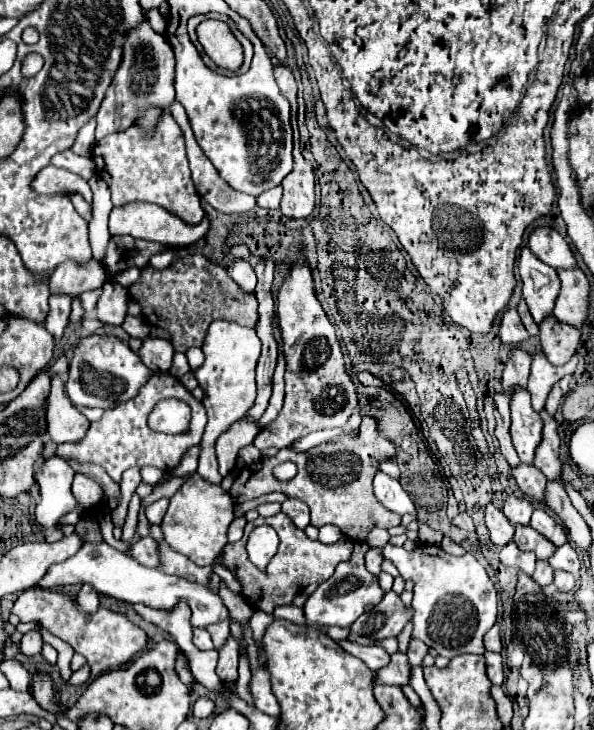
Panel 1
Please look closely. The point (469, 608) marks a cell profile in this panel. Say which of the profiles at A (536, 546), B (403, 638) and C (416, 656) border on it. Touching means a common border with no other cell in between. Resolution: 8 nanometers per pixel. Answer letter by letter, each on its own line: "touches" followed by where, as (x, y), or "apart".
A: apart
B: touches (413, 627)
C: touches (421, 640)

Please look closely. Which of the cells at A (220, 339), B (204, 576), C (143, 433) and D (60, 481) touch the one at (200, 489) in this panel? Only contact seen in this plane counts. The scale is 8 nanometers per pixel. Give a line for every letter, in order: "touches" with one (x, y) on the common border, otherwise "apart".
A: touches (206, 480)
B: touches (181, 552)
C: apart
D: apart

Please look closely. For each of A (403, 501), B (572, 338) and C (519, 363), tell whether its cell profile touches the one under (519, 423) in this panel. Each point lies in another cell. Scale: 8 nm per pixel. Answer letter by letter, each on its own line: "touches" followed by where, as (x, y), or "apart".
A: apart
B: apart
C: touches (517, 384)

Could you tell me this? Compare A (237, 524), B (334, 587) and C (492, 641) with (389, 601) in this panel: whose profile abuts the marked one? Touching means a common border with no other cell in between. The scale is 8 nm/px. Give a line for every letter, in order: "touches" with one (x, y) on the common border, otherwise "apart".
A: apart
B: touches (368, 610)
C: apart

